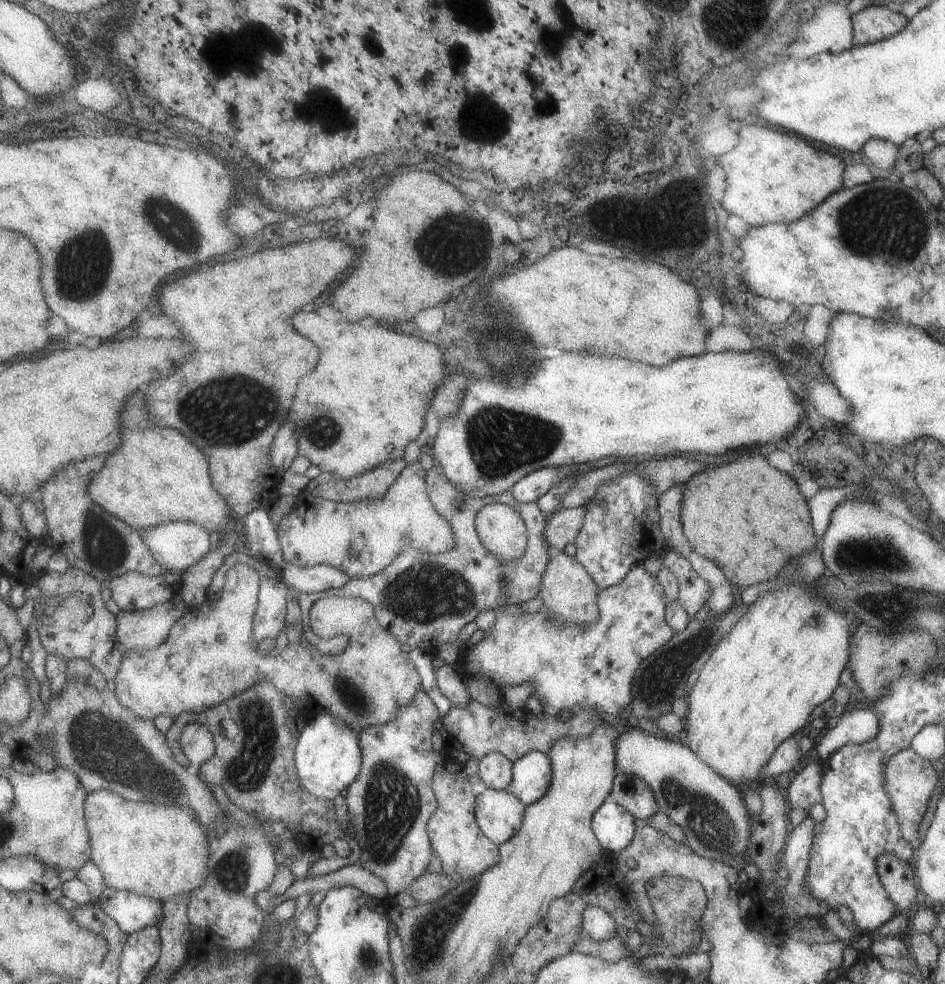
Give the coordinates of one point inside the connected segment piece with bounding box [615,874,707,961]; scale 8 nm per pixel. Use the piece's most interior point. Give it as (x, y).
(677, 903)

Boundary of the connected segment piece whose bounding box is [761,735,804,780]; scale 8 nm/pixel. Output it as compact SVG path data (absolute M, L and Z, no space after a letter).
M799 735L783 740L775 747L771 758L767 761L765 768L761 770L762 778L770 780L783 772L789 772L804 758L804 753L799 748Z

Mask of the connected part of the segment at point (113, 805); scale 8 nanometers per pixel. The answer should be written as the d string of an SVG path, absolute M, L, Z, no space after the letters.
M108 790L86 794L84 819L90 844L90 860L99 868L103 884L117 890L128 890L139 896L164 901L175 894L190 895L203 886L207 878L210 849L206 830L187 806L165 806L149 801L125 800Z

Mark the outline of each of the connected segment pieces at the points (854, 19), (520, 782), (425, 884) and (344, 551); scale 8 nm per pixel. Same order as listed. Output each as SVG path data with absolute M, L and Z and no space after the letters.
M868 5L861 12L851 13L850 21L853 47L889 38L908 24L908 20L902 14L891 12L883 5Z
M527 752L512 762L511 772L511 782L504 790L516 796L525 807L537 802L551 784L551 762L547 753Z
M424 872L409 884L409 896L416 903L433 902L456 884L446 874Z
M419 462L406 464L395 482L380 499L363 499L351 502L333 502L313 495L307 488L295 497L293 510L284 514L276 525L283 561L295 566L311 567L327 565L342 570L350 579L373 576L407 548L427 554L437 554L451 550L455 540L449 522L441 518L427 498L423 470Z

